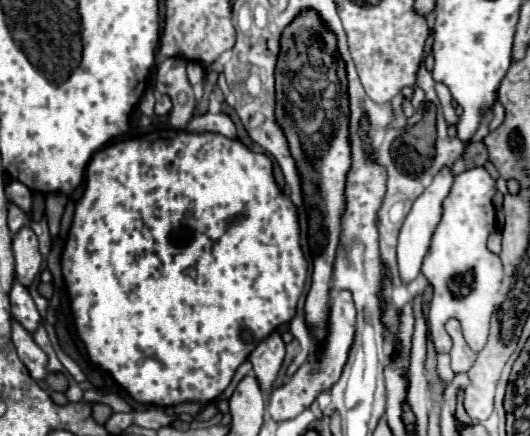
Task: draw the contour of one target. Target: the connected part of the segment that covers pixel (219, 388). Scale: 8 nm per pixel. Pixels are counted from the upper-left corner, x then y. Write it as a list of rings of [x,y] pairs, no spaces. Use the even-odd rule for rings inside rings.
[[[171,132],[161,138],[143,136],[101,148],[87,166],[83,196],[75,204],[73,224],[61,254],[61,270],[71,300],[71,312],[75,318],[77,336],[85,344],[85,350],[97,366],[111,374],[111,378],[129,392],[129,396],[141,404],[153,406],[177,406],[183,402],[209,404],[221,396],[229,386],[239,364],[251,354],[255,344],[271,334],[279,324],[285,324],[295,316],[297,300],[305,292],[307,260],[299,244],[297,210],[289,198],[281,194],[273,180],[273,164],[265,154],[247,150],[239,140],[229,140],[221,134],[203,132]],[[249,330],[253,342],[243,340],[243,332]]]

